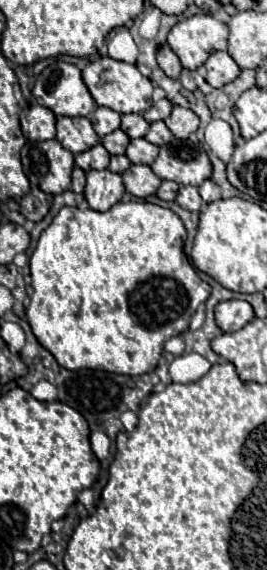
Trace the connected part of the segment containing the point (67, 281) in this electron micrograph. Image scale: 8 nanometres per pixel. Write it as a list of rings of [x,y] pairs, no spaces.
[[[129,201],[129,203],[117,203],[109,211],[93,211],[93,209],[77,209],[77,207],[63,207],[51,221],[51,225],[41,233],[39,243],[29,259],[31,265],[31,285],[33,285],[33,295],[29,299],[29,305],[25,309],[27,321],[37,337],[37,341],[57,359],[57,363],[65,369],[103,369],[111,373],[123,373],[123,375],[143,375],[149,373],[157,367],[157,361],[163,353],[163,345],[169,337],[181,335],[189,327],[191,315],[197,311],[201,303],[205,303],[211,295],[209,283],[199,279],[197,271],[191,267],[187,255],[183,253],[183,243],[185,243],[187,231],[183,227],[183,221],[171,211],[155,203],[145,203],[145,201]]]

